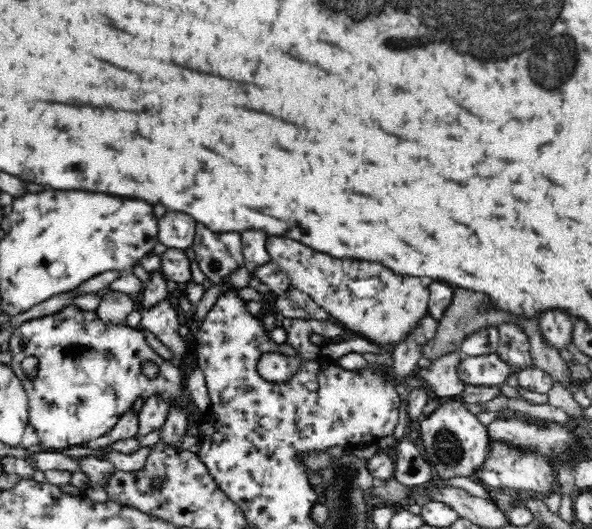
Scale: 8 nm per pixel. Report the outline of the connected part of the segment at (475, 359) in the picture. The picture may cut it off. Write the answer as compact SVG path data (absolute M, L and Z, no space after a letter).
M486 353L485 355L467 356L461 361L458 367L460 379L466 385L474 385L478 387L492 387L506 384L509 376L513 375L511 367L501 359L496 353Z

